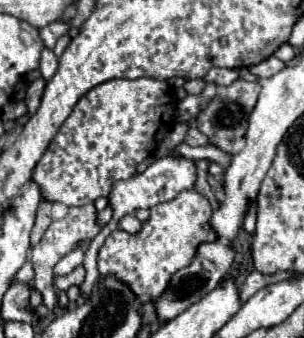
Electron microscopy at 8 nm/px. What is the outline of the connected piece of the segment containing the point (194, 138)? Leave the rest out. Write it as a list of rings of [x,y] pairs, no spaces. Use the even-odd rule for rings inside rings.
[[[194,124],[190,126],[190,130],[188,130],[188,134],[186,134],[186,140],[184,140],[186,144],[190,144],[190,146],[208,146],[208,136],[204,136]]]

